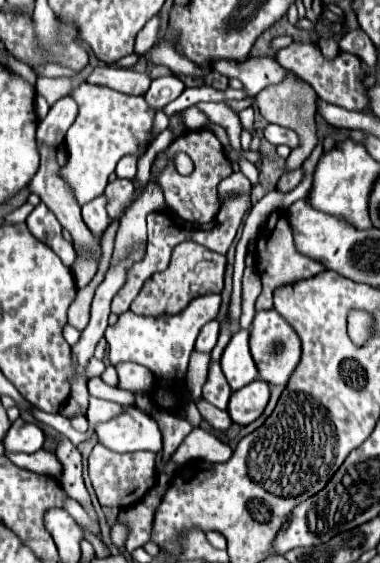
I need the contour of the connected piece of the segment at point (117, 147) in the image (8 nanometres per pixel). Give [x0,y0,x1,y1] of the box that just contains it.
[60,83,154,205]

